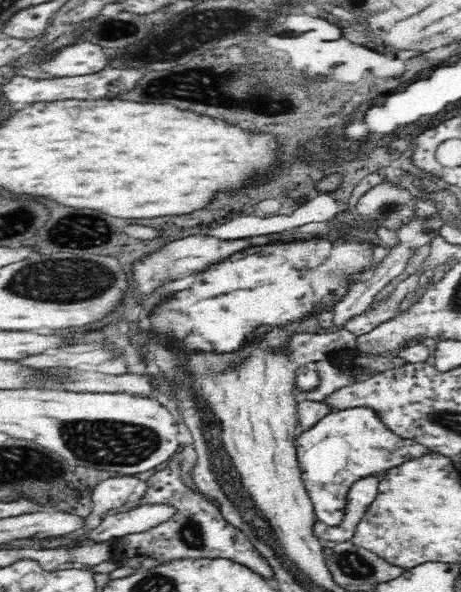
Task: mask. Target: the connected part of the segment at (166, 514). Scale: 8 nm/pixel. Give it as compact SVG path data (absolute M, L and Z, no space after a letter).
M147 504L137 510L131 509L129 512L105 517L97 528L84 537L110 542L113 538L119 538L131 532L143 532L147 528L153 528L155 524L161 524L163 520L173 517L175 512L173 508L163 504L155 504L155 506Z

